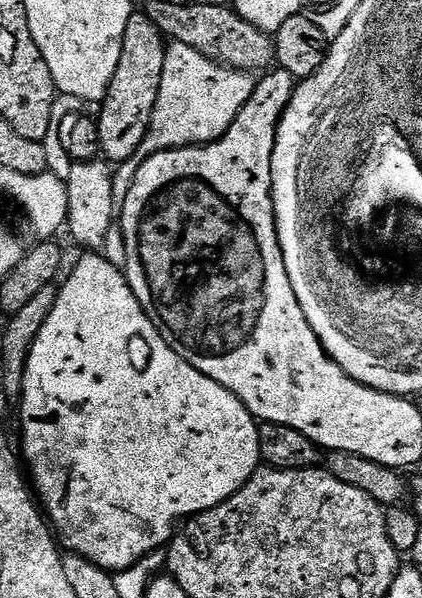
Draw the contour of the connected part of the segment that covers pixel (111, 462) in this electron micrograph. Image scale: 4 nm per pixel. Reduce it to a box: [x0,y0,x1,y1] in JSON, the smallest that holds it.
[20,254,262,574]

